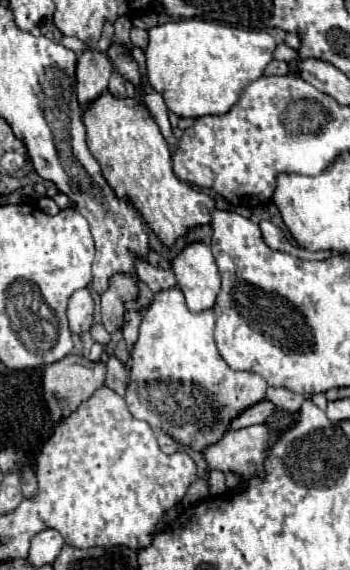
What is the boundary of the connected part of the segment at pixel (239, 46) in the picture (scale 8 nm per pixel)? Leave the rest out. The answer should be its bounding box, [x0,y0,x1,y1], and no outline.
[147,18,277,116]

